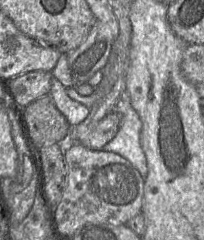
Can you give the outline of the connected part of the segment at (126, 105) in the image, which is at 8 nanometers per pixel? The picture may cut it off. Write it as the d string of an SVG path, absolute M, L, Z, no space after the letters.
M125 80L125 96L116 104L115 110L120 115L119 129L114 138L109 141L102 150L116 153L138 170L143 179L148 173L147 161L140 144L140 132L142 123L137 112L132 108L126 96L126 80Z

